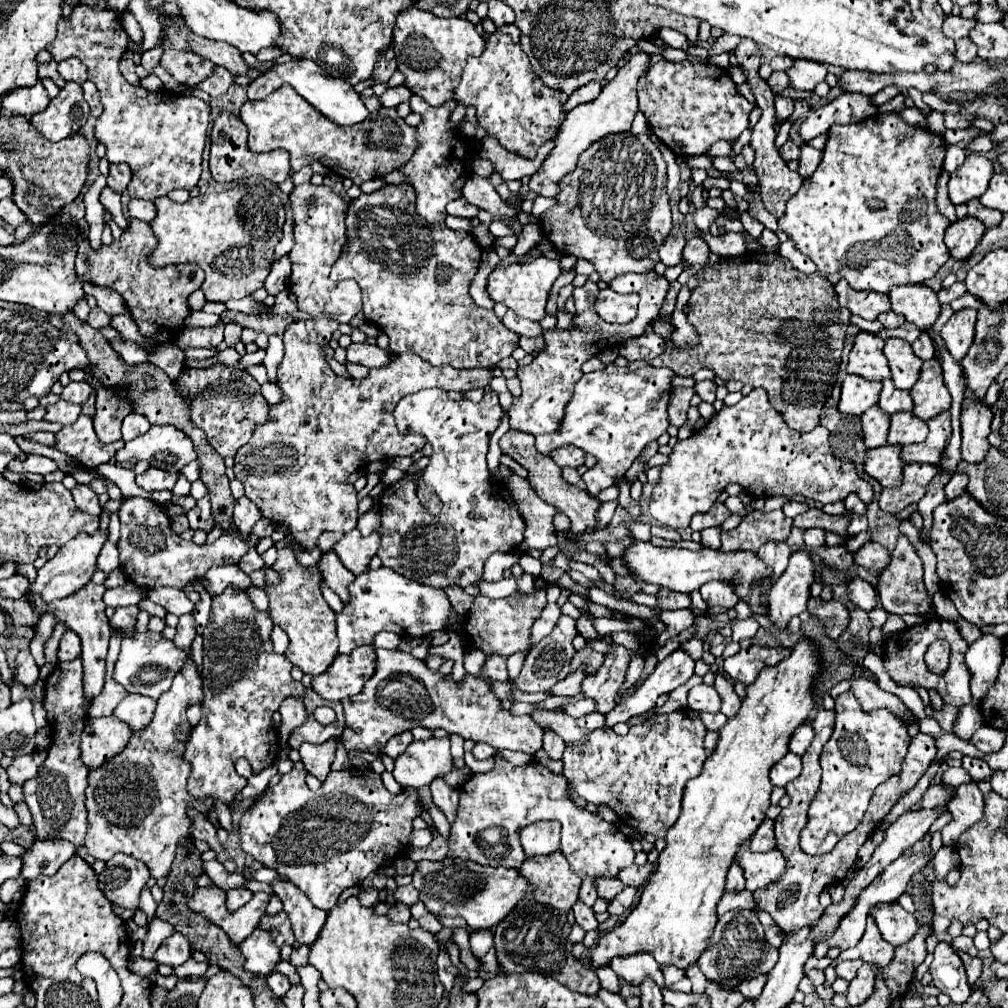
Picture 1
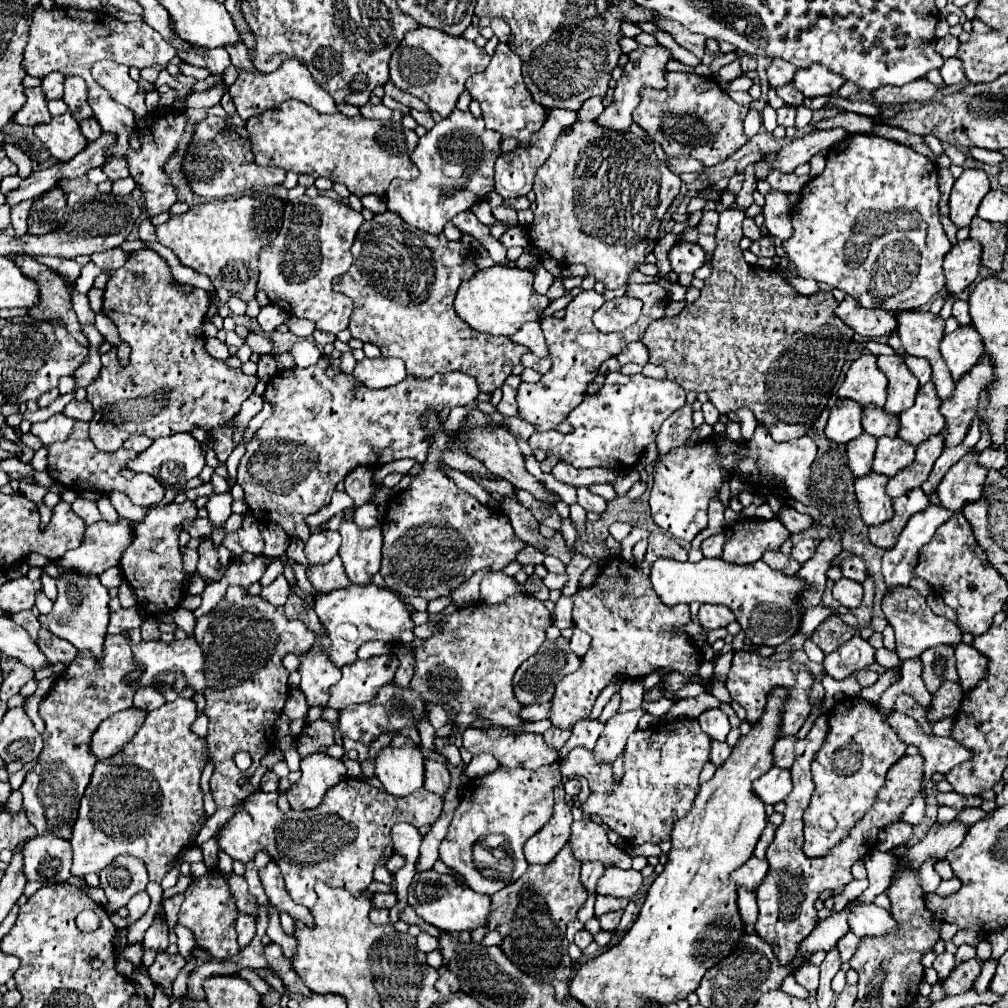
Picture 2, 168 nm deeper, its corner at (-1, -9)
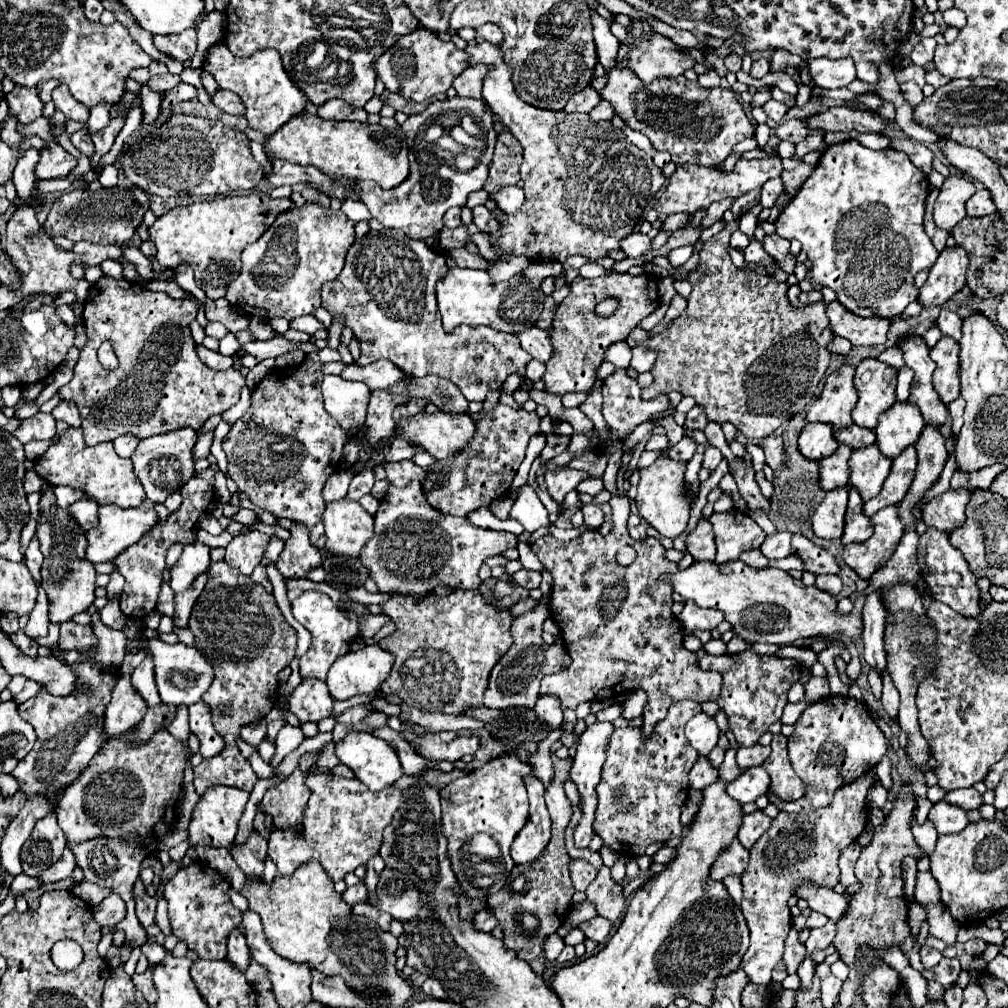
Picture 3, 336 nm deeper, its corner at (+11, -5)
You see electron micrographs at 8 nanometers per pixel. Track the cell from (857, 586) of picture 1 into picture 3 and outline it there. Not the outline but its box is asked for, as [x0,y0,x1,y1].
[814,576,842,596]

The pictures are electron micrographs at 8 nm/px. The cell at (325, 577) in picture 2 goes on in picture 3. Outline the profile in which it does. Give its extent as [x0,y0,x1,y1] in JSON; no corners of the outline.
[276,522,322,578]

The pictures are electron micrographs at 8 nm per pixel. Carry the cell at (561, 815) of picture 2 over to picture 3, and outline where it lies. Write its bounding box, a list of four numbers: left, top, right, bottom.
[512,776,550,864]

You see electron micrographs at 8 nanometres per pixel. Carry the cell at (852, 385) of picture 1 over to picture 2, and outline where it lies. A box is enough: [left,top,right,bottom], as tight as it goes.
[824,400,864,444]

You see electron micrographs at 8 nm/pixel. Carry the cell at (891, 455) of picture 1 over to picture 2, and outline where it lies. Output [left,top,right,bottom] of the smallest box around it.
[856,472,894,526]

